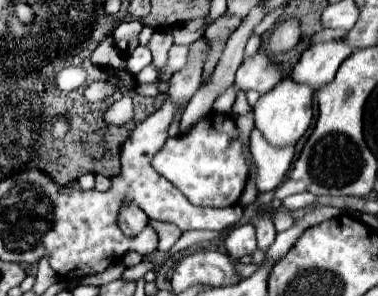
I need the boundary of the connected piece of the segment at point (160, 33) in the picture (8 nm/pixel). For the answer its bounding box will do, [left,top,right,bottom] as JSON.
[145,30,173,68]

